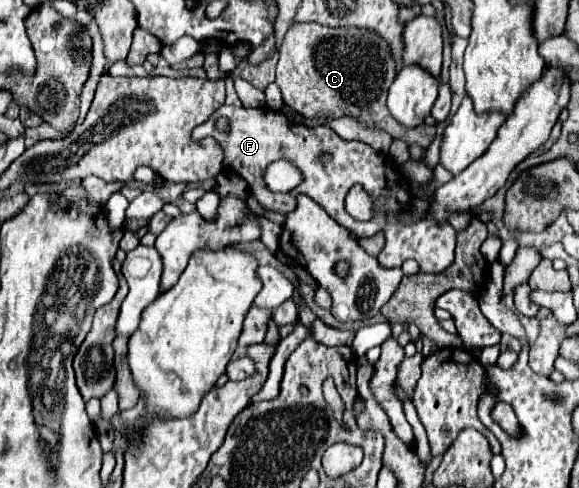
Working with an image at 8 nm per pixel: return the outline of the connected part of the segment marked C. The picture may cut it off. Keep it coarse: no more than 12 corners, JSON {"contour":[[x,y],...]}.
{"contour":[[292,23],[276,85],[306,119],[350,115],[426,149],[434,125],[390,115],[388,43]]}

